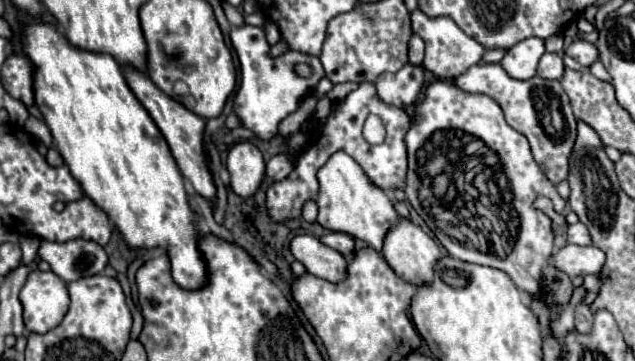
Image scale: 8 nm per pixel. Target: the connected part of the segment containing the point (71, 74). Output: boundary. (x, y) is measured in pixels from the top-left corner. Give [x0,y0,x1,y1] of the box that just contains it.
[25,23,209,289]

